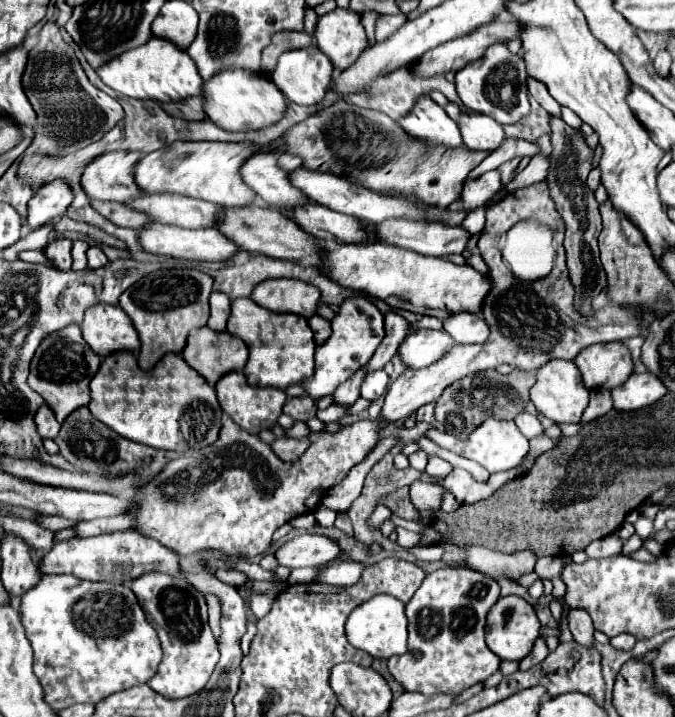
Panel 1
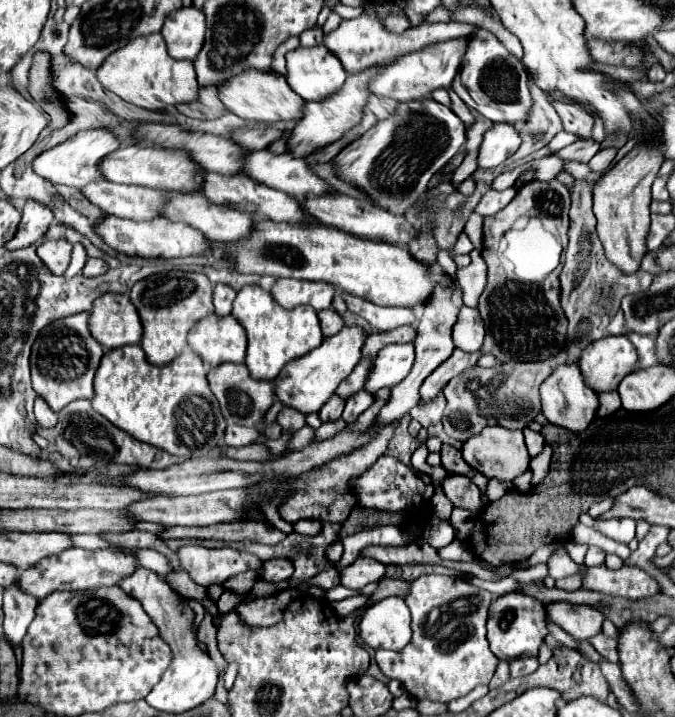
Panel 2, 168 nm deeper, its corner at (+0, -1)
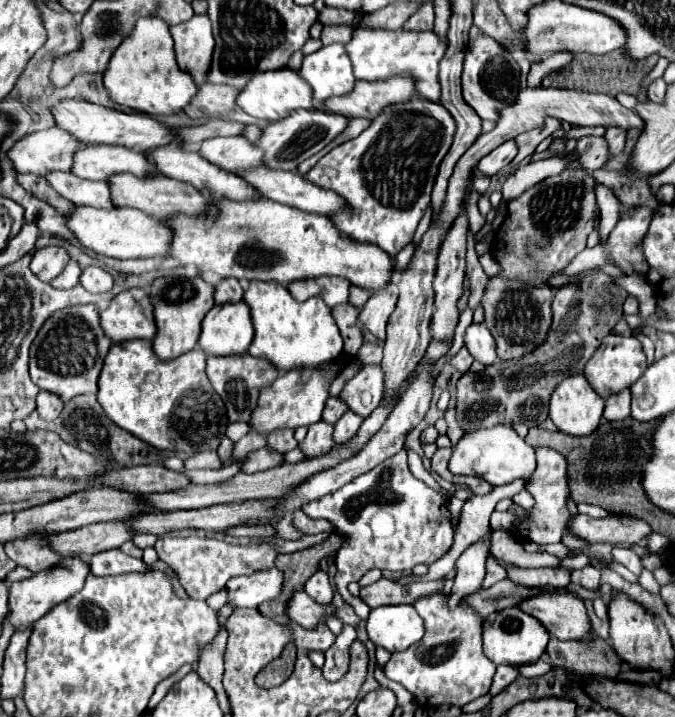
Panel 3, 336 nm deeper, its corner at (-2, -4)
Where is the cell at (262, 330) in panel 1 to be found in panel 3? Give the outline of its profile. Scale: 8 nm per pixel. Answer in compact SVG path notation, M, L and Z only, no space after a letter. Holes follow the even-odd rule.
M249 282L243 300L251 308L251 318L255 326L255 338L249 346L251 356L263 356L271 360L279 370L287 372L301 366L317 366L325 360L333 360L343 352L343 338L331 308L321 298L309 298L307 302L297 302L291 292L271 282Z

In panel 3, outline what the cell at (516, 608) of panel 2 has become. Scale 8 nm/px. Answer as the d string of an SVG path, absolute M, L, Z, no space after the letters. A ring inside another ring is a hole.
M505 608L493 612L483 622L483 652L495 664L519 666L519 664L537 662L547 648L547 642L549 642L549 632L539 624L539 620L527 616L519 608Z

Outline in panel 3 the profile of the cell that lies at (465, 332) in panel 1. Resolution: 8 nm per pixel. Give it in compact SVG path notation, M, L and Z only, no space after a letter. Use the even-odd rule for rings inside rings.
M471 324L465 332L465 346L471 352L471 356L485 364L491 366L493 362L497 362L497 352L495 352L495 338L491 336L491 332L487 330L485 324Z

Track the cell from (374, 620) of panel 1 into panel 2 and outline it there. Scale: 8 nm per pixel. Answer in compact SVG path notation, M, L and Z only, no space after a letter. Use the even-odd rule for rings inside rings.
M385 597L371 605L359 623L359 637L371 649L401 651L411 639L411 615L403 597Z

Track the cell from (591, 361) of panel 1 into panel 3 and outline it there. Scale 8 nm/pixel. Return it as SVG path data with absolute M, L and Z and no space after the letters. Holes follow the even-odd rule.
M609 334L603 338L603 344L597 348L595 356L587 362L585 366L585 378L589 384L599 392L599 396L607 398L615 392L621 392L629 388L647 368L645 362L645 352L641 342L635 336L619 336L619 334Z

